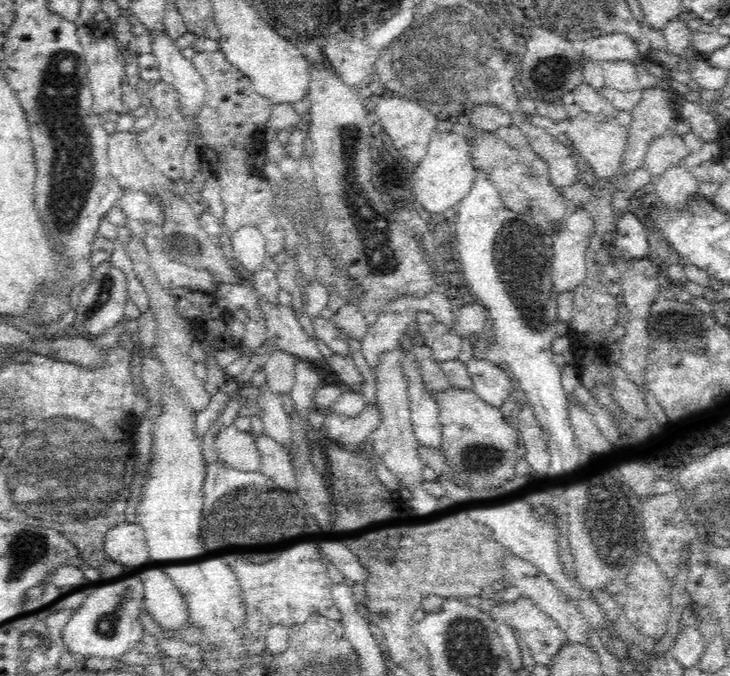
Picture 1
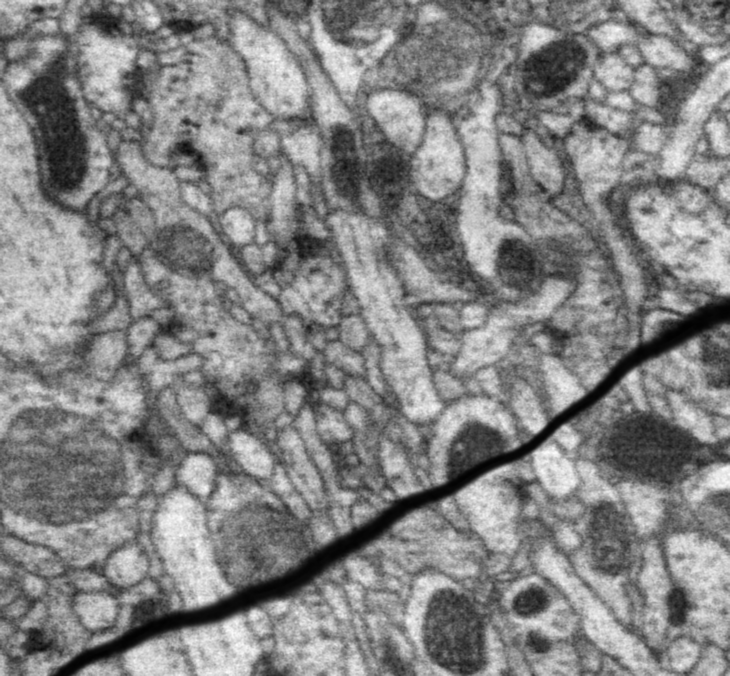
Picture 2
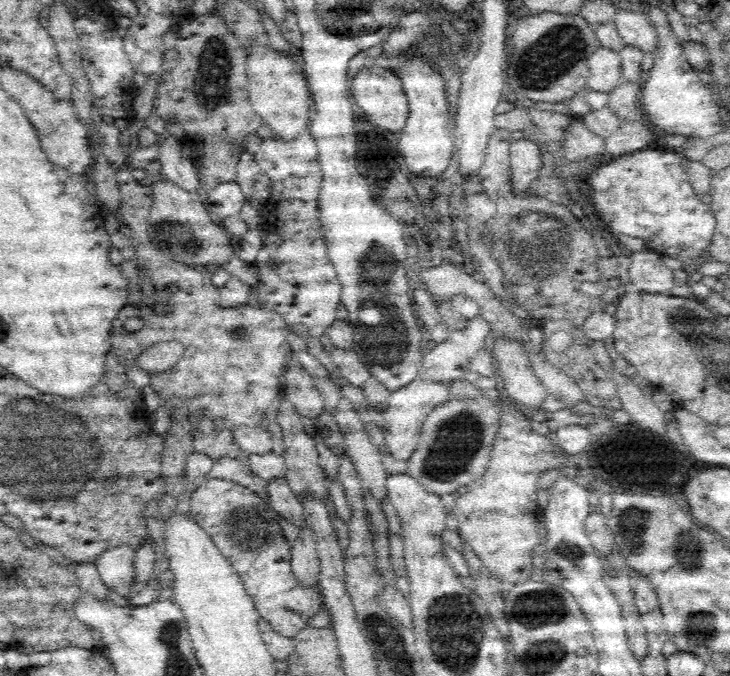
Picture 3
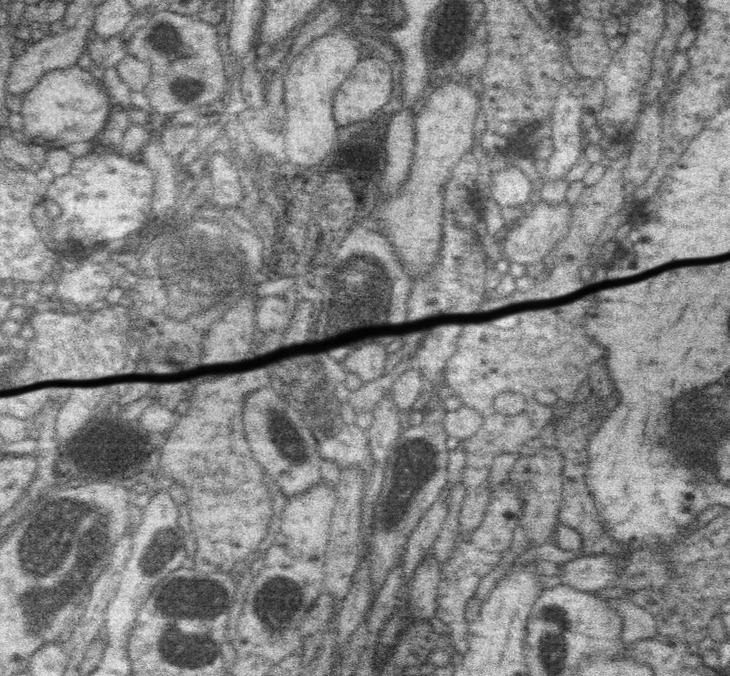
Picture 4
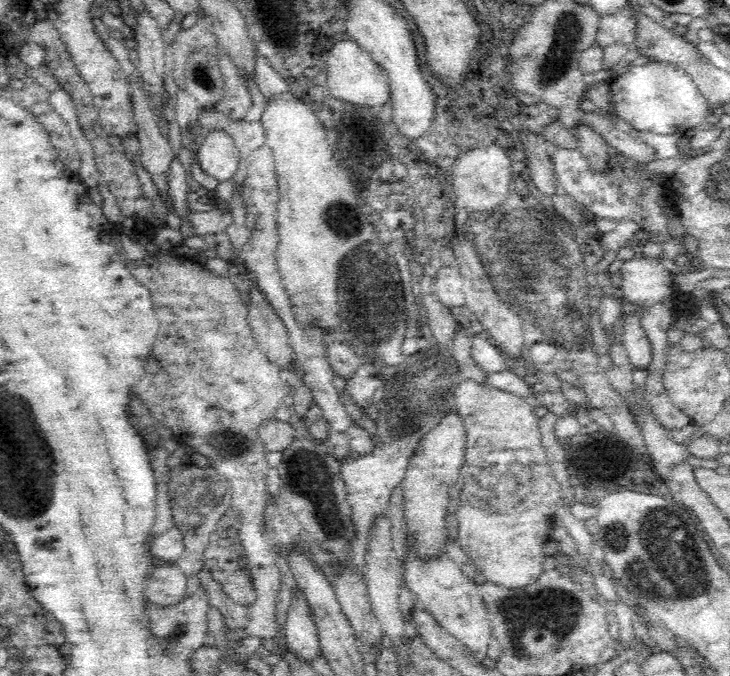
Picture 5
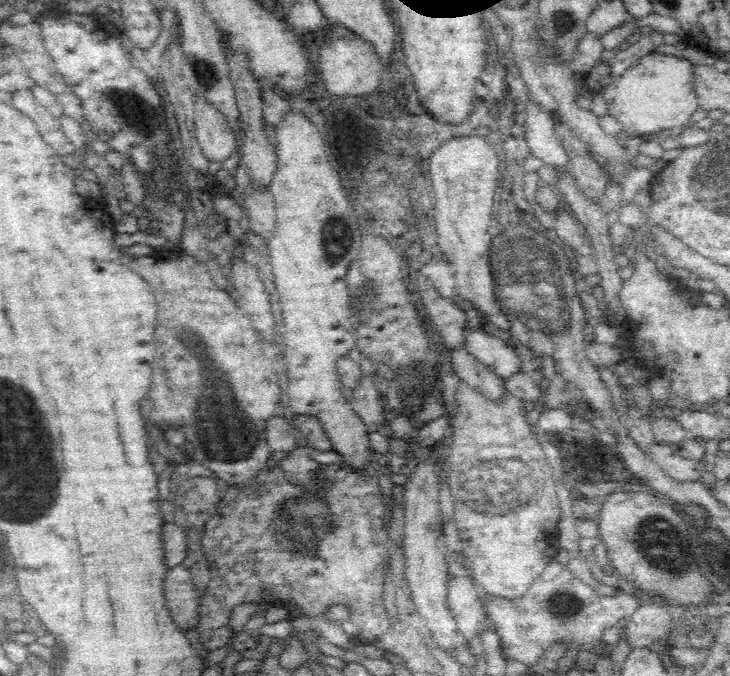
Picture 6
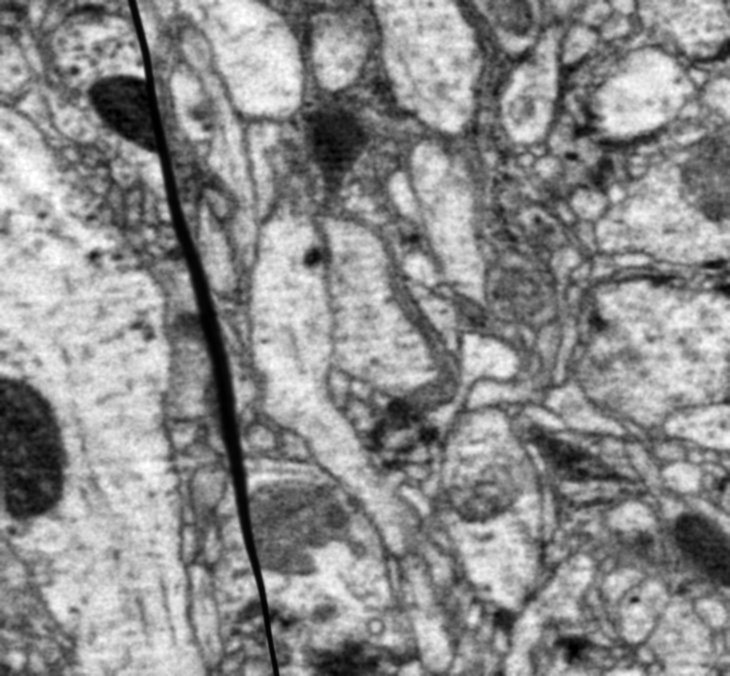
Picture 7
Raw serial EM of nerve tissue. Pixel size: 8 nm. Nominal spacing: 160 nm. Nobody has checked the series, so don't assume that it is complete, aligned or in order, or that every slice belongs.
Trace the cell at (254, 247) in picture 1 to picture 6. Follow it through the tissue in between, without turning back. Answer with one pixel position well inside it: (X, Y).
(215, 136)

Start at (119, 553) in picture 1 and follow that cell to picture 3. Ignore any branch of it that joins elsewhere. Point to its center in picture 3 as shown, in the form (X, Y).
(116, 567)

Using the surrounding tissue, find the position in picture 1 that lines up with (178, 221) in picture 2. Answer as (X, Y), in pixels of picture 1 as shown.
(176, 220)

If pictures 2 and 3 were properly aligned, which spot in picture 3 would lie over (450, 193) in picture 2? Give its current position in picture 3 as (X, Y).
(444, 182)

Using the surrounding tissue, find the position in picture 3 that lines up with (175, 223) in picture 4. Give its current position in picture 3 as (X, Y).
(556, 214)

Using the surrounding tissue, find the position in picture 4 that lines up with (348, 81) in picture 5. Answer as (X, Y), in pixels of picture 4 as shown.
(382, 86)

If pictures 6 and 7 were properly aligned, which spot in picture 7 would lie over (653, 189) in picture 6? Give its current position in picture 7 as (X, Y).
(649, 190)

